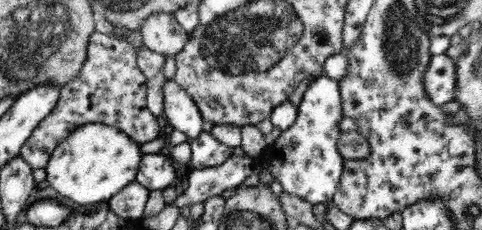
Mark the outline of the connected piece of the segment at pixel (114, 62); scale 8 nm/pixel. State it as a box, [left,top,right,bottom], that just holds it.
[21,32,162,170]

